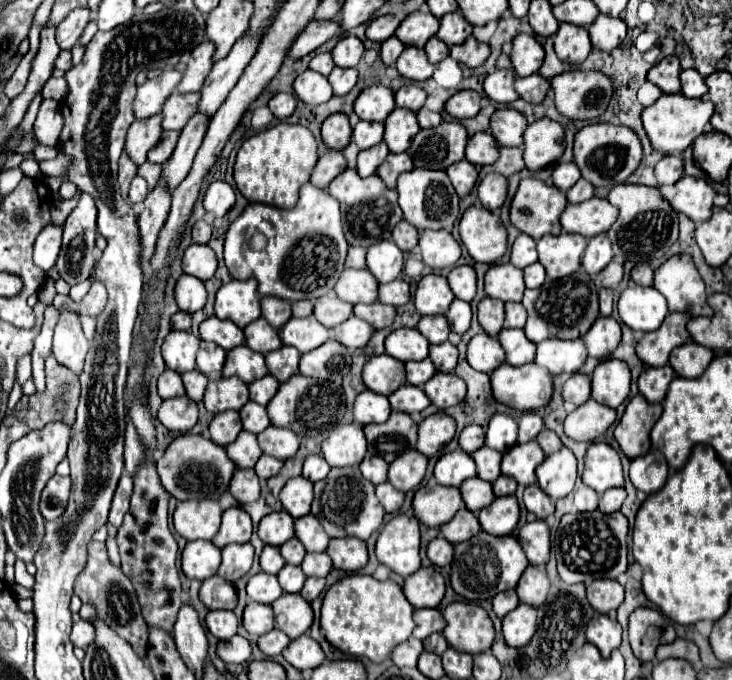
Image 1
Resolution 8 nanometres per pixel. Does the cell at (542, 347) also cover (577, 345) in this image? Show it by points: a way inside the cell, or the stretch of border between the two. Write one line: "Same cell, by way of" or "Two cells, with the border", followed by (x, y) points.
Same cell, by way of (559, 348)

